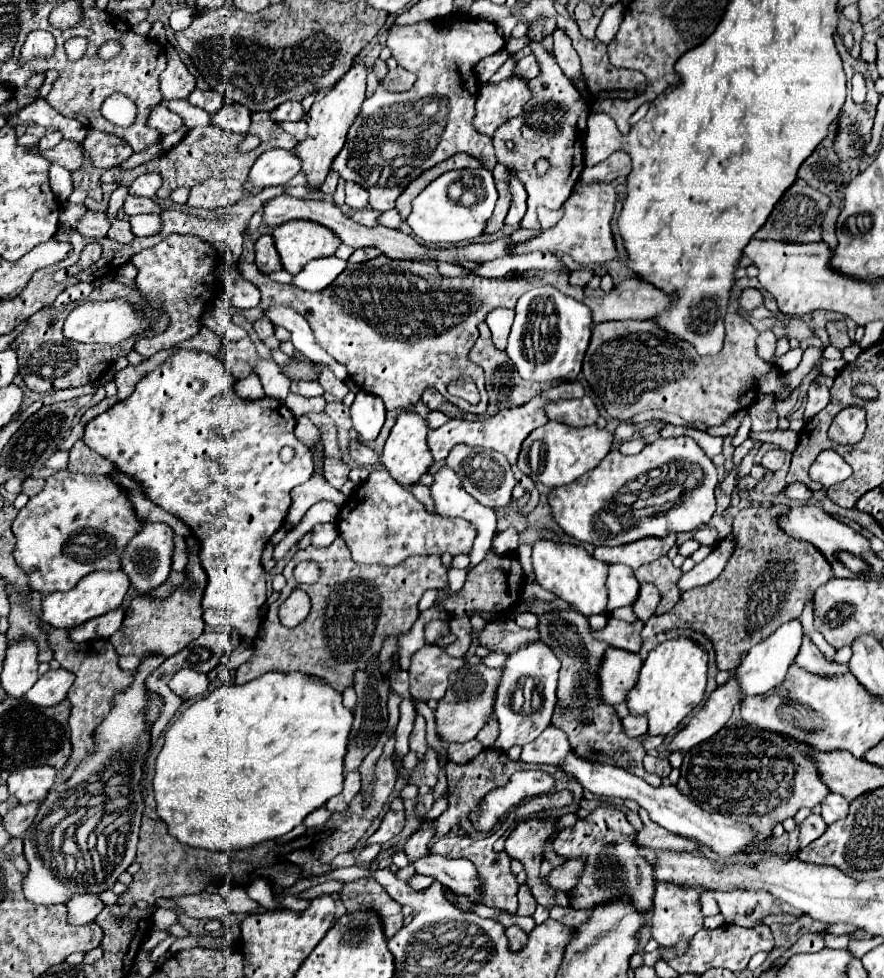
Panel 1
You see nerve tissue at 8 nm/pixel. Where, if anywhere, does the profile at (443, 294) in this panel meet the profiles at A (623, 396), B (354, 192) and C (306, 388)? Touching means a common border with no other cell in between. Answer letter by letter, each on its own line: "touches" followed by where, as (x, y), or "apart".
A: touches (623, 319)
B: apart
C: apart

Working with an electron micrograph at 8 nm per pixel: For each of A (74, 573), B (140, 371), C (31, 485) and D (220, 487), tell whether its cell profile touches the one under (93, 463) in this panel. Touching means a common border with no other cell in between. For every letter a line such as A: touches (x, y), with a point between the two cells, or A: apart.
A: touches (86, 473)
B: apart
C: apart
D: touches (98, 453)

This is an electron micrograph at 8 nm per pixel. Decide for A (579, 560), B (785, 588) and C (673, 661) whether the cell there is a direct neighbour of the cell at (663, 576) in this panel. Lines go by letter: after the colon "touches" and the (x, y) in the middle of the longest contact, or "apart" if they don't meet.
A: apart
B: touches (672, 607)
C: apart

